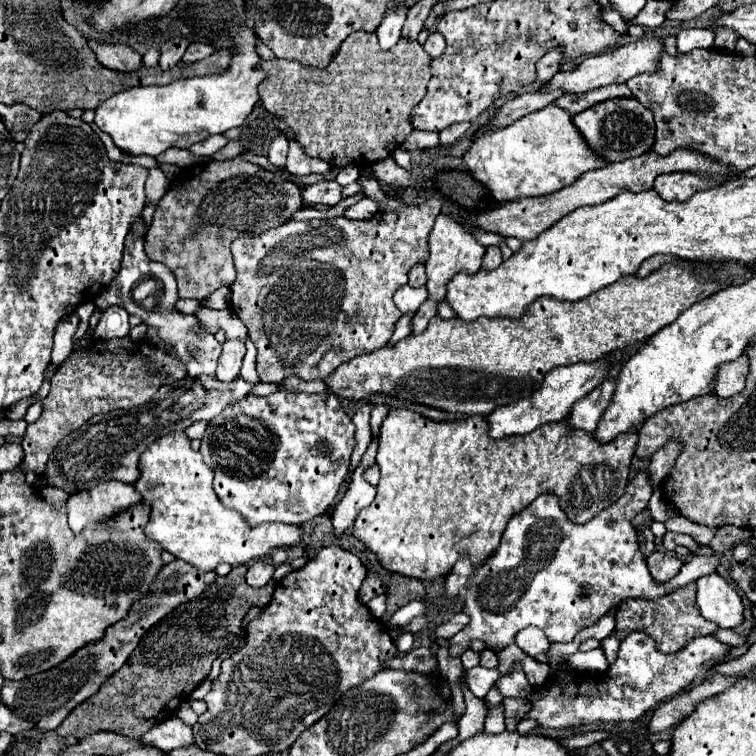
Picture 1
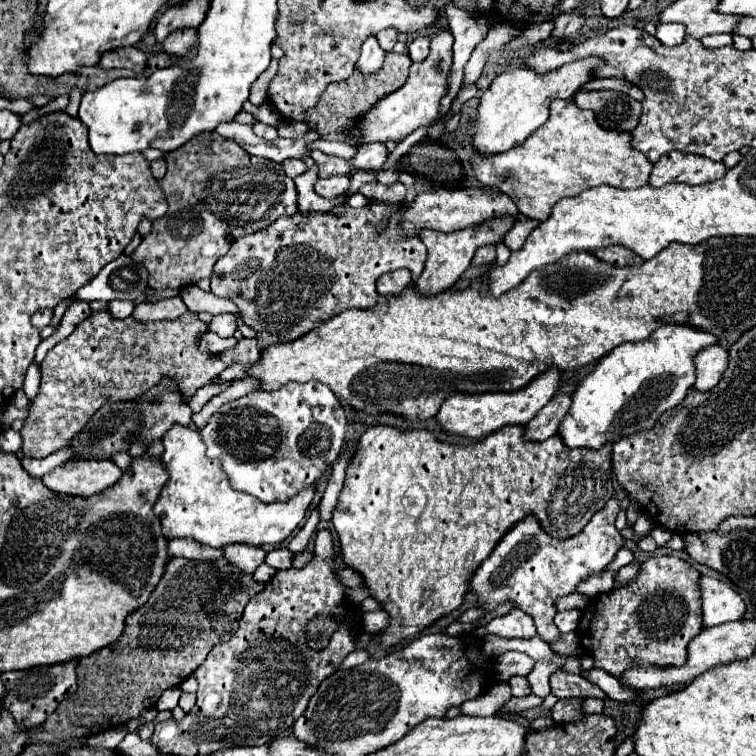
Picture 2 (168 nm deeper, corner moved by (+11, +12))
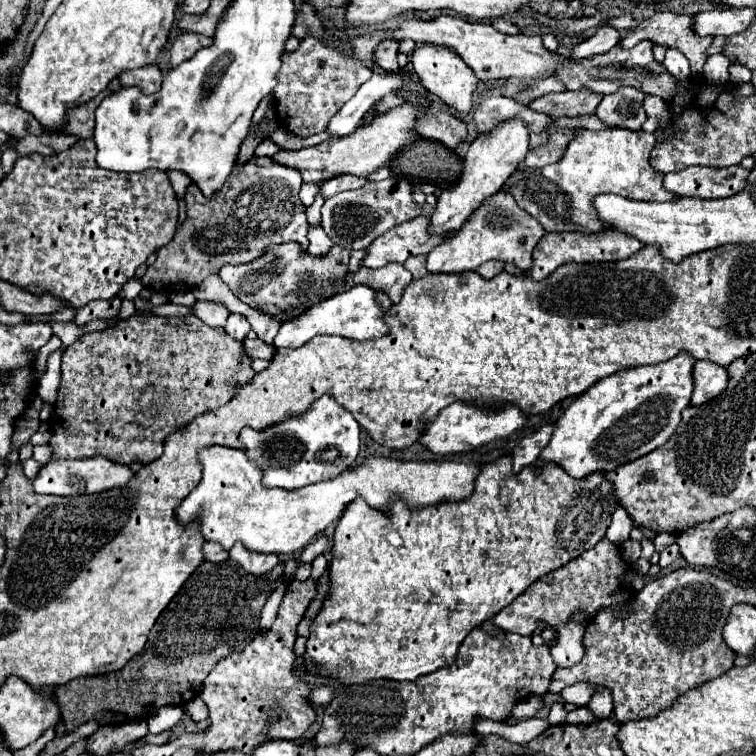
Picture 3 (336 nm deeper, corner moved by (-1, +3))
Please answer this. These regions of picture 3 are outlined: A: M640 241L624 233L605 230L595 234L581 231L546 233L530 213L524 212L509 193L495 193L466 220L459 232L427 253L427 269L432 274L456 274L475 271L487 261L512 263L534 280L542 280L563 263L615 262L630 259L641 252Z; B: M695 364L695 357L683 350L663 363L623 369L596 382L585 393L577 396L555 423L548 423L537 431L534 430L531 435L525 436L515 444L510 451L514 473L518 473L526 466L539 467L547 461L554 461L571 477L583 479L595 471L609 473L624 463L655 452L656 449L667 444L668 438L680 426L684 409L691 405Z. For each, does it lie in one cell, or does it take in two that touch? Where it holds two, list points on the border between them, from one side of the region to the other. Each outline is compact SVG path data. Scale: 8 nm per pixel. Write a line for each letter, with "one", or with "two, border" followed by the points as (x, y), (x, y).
A: two, border (547, 233), (537, 241), (532, 249), (532, 263), (527, 274)
B: two, border (555, 423), (551, 439), (543, 447), (536, 464)

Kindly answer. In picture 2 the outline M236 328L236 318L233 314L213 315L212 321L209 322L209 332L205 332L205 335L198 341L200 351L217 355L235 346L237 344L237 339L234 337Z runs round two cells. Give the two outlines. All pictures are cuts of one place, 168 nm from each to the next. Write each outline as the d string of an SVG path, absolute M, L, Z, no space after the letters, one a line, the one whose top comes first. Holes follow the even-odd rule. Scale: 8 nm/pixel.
M229 313L213 315L212 321L209 322L209 331L229 340L236 332L236 328L236 318Z
M205 332L203 337L200 337L200 341L198 341L198 347L200 351L211 352L213 355L221 354L228 350L230 347L235 346L237 344L237 339L231 336L231 339L220 338L217 336L215 332Z

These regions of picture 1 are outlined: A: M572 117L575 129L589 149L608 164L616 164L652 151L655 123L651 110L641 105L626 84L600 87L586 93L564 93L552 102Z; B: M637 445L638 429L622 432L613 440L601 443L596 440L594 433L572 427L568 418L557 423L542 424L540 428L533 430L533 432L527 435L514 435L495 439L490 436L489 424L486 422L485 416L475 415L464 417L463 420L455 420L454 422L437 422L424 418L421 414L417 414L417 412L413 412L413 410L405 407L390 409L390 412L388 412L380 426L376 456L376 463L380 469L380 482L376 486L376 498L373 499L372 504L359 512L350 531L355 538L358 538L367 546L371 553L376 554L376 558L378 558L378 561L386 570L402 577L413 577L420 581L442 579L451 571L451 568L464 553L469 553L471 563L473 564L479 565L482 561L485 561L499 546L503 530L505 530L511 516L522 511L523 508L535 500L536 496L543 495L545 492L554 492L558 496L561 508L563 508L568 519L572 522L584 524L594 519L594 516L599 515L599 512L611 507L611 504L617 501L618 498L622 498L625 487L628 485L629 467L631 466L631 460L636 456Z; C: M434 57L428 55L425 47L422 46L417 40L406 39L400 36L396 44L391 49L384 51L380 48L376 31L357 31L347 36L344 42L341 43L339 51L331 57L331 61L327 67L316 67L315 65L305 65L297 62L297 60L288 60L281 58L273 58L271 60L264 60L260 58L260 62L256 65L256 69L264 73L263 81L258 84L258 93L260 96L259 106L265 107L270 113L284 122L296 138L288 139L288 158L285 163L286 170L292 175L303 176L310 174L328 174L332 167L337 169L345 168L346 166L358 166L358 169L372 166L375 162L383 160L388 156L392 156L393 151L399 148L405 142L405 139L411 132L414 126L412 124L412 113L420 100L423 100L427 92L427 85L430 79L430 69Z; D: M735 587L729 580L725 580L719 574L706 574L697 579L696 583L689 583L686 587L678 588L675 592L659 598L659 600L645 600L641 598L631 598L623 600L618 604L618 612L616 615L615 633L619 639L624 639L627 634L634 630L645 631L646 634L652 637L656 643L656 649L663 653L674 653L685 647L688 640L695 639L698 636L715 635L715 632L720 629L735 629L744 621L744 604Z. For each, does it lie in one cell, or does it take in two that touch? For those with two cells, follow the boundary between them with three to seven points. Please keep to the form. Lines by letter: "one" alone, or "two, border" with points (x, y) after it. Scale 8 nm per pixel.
A: two, border (631, 97), (618, 96), (604, 99), (579, 111), (572, 117)
B: one
C: two, border (295, 139), (308, 153), (314, 157), (325, 159), (332, 166)
D: two, border (696, 583), (695, 603), (698, 610), (720, 628)

